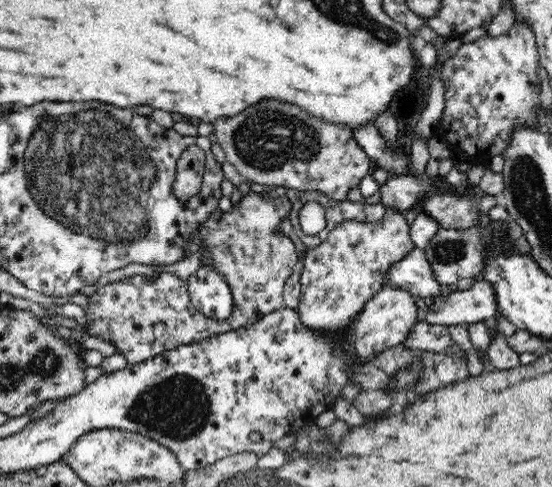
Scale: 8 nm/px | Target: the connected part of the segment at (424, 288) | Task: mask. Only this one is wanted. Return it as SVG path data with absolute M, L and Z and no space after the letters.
M415 248L395 265L388 275L390 278L388 285L410 292L415 297L424 299L426 296L433 296L435 298L451 291L458 291L457 284L454 283L443 292L421 248Z

